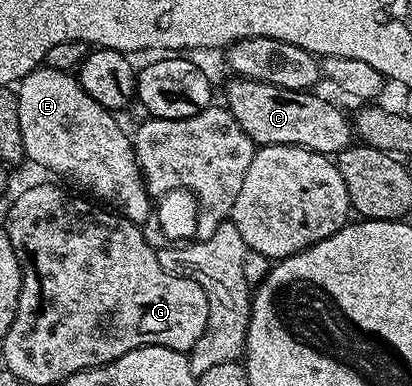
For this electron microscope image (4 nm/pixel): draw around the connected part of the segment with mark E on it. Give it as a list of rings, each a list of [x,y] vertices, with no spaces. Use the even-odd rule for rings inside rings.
[[[40,67],[18,82],[17,92],[21,139],[28,162],[31,160],[33,164],[40,165],[51,173],[60,173],[61,176],[68,177],[73,184],[88,189],[92,193],[90,196],[96,202],[110,207],[128,221],[142,223],[152,215],[153,198],[143,183],[143,175],[139,170],[139,163],[135,158],[135,147],[128,130],[126,133],[119,126],[119,121],[115,118],[118,116],[112,110],[101,107],[101,103],[97,103],[97,99],[93,99],[85,91],[85,87],[81,87],[78,76],[72,75],[65,69]]]

